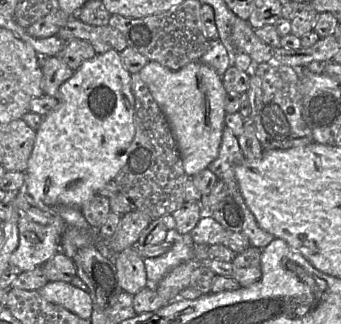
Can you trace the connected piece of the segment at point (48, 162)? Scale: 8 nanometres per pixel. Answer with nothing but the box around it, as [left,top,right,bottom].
[24,50,134,207]

